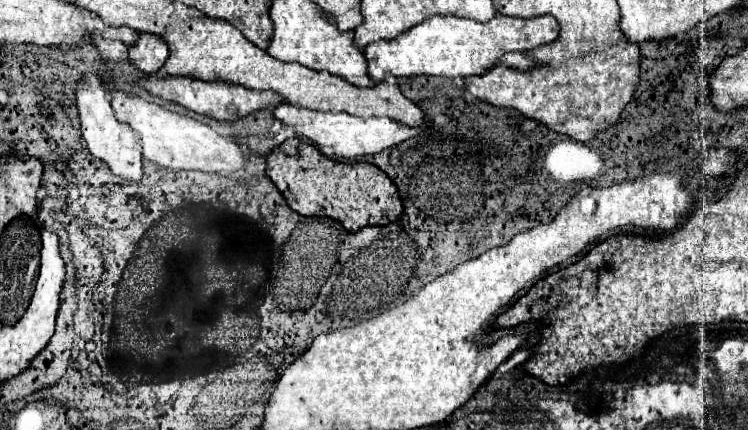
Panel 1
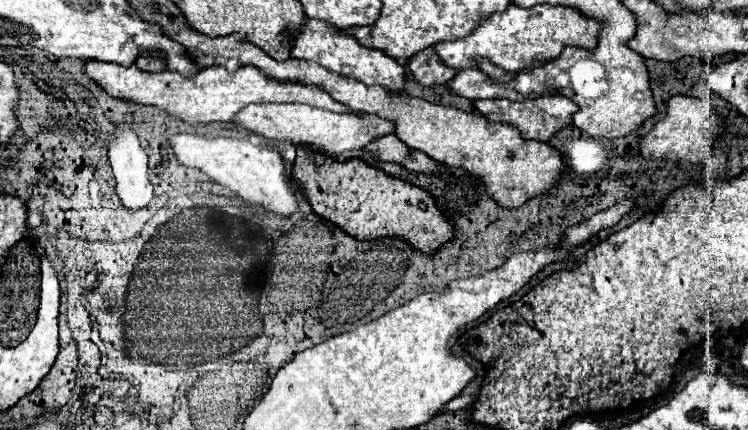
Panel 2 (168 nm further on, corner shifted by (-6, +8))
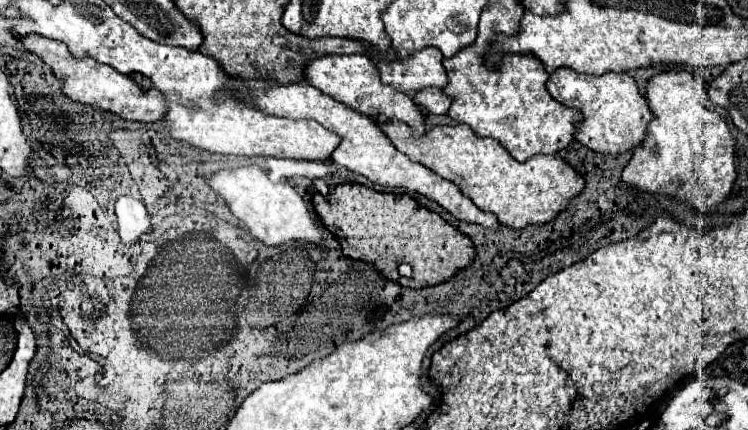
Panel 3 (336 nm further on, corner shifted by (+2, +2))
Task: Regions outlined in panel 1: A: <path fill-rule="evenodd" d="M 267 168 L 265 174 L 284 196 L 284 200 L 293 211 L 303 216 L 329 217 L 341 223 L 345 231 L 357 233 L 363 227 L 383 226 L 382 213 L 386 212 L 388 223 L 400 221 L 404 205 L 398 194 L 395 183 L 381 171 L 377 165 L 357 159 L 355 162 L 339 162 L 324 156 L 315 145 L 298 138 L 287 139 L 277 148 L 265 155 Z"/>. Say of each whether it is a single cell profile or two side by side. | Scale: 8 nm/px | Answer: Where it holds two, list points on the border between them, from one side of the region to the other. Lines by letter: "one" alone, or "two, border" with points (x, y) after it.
A: one

